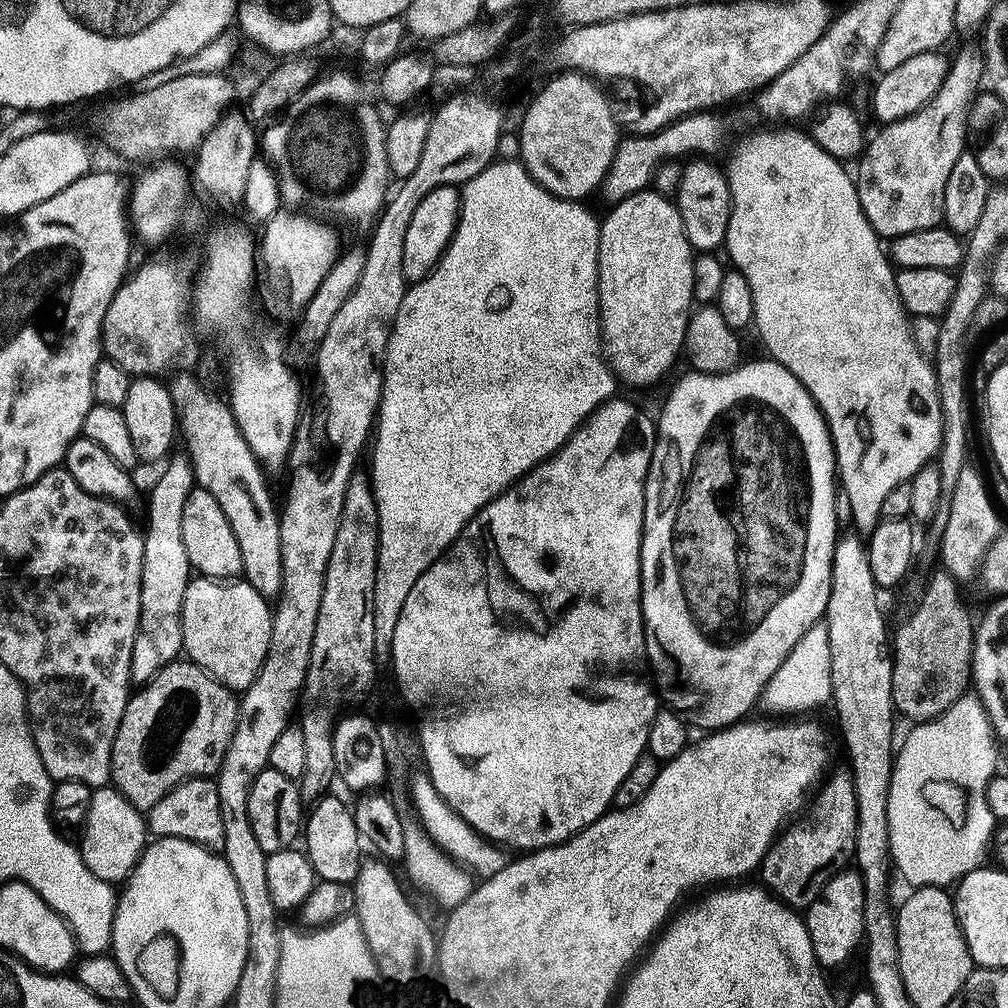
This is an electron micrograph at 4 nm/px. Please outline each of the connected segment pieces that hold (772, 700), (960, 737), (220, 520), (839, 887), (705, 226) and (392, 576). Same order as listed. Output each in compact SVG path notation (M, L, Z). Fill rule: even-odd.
M827 623L815 624L794 646L790 658L782 662L782 670L766 686L762 708L776 718L800 718L832 700L832 663L830 662L830 630Z
M967 694L944 716L937 720L930 721L928 724L917 724L912 728L913 732L904 740L904 745L899 745L898 755L894 760L892 769L892 785L890 786L890 794L888 795L888 821L890 822L890 857L891 863L894 865L895 871L900 872L900 876L906 883L912 884L913 889L918 888L943 888L947 889L948 884L955 885L957 882L969 876L971 872L976 871L985 863L984 860L990 856L990 849L993 847L996 834L998 831L998 821L994 818L994 810L990 810L990 802L988 801L988 787L990 782L998 774L996 768L1000 764L1000 748L998 737L995 729L992 728L992 722L988 717L987 710L984 708L983 701L976 694Z
M202 487L192 489L186 502L186 514L182 518L182 538L186 542L186 554L190 554L193 569L201 577L221 582L232 582L243 577L242 549L238 546L238 538L234 538L234 529L226 519L226 513L214 494Z
M845 870L828 883L826 890L822 890L818 902L814 902L814 906L808 908L806 913L808 933L821 968L825 970L840 968L859 948L861 951L866 940L864 915L867 905L864 879L859 871Z
M692 158L683 165L680 189L674 195L676 209L680 211L682 226L693 253L716 254L727 245L732 217L732 191L723 167L708 158ZM720 248L720 249L719 249Z
M493 162L493 163L492 163L492 164L491 164L491 165L489 165L489 167L488 167L488 168L487 168L487 169L485 169L485 171L484 171L484 172L482 172L482 173L480 173L480 174L478 174L478 176L477 176L477 177L475 177L475 178L474 178L474 179L472 179L472 180L471 180L471 181L469 181L469 182L468 182L468 183L465 183L465 184L464 184L464 185L463 185L463 188L462 188L462 199L461 199L461 201L460 201L460 225L458 225L458 227L457 227L457 228L456 228L456 233L455 233L455 234L454 234L454 238L453 238L453 239L452 239L452 241L451 241L451 242L450 242L450 246L449 246L449 247L448 247L448 249L447 249L447 250L446 250L446 251L444 251L444 256L443 256L443 258L442 258L442 259L441 259L441 260L440 260L440 261L439 261L439 262L438 262L438 266L437 266L437 267L436 267L436 268L435 268L435 269L434 269L434 271L433 271L433 272L432 272L432 273L430 273L430 274L429 274L429 275L428 275L428 276L427 276L427 278L425 278L425 280L423 280L423 282L422 282L422 283L421 283L421 284L413 284L413 285L411 285L411 287L409 287L409 288L408 288L408 289L407 289L407 292L406 292L406 294L405 294L405 300L404 300L404 301L403 301L403 302L402 302L402 308L401 308L401 312L400 312L400 313L399 313L399 314L398 314L398 318L397 318L397 322L396 322L396 325L395 325L395 326L394 326L394 328L393 328L393 334L392 334L392 337L391 337L391 338L390 338L390 342L389 342L389 352L388 352L388 361L387 361L387 364L386 364L386 366L385 366L385 376L384 376L384 397L383 397L383 398L381 398L381 400L380 400L380 414L379 414L379 417L378 417L378 419L377 419L377 421L376 421L376 426L375 426L375 429L374 429L374 443L373 443L373 444L372 444L372 445L371 445L371 448L370 448L370 456L371 456L371 452L372 452L372 477L370 477L370 483L371 483L371 486L372 486L372 493L373 493L373 494L374 494L374 498L375 498L375 499L376 499L376 505L377 505L377 506L378 506L378 522L379 522L379 523L380 523L380 573L379 573L379 574L378 574L378 578L377 578L377 579L376 579L376 605L375 605L375 606L374 606L374 634L375 634L375 635L376 635L376 651L377 651L377 653L379 653L379 655L380 655L380 656L381 656L381 657L384 657L384 658L388 658L388 657L391 657L391 655L392 655L392 639L393 639L393 638L394 638L394 630L395 630L395 629L396 629L396 627L397 627L397 626L398 626L398 618L402 618L402 606L406 606L406 598L410 598L410 590L414 590L414 585L416 585L416 584L417 584L417 583L418 583L418 578L422 578L422 574L426 574L426 570L430 570L430 566L434 566L434 565L435 565L435 564L437 564L437 562L439 562L439 561L440 561L440 560L441 560L441 559L442 559L442 557L444 557L444 556L445 556L445 554L446 554L446 553L447 553L447 552L449 552L449 550L450 550L450 549L452 549L452 548L453 548L453 547L454 547L454 545L456 545L456 543L457 543L457 542L458 542L458 538L459 538L459 537L460 537L460 535L462 535L462 534L463 534L463 533L464 533L464 531L465 531L465 530L466 530L466 528L467 528L467 527L468 527L468 526L470 526L470 522L471 522L471 521L472 521L472 519L473 519L473 518L475 518L475 517L476 517L476 516L477 516L477 515L478 515L478 514L479 514L479 513L480 513L480 511L482 511L482 510L483 510L483 508L485 508L485 507L486 507L486 506L490 506L490 502L494 502L494 501L495 501L495 500L497 500L497 498L499 498L499 496L501 496L501 494L502 494L502 493L504 493L504 492L509 492L509 491L510 491L510 490L511 490L511 488L512 488L512 487L513 487L513 486L514 486L514 485L515 485L515 484L516 484L516 483L517 483L517 482L518 482L518 481L519 481L519 480L523 480L523 479L524 479L524 477L526 477L526 476L529 476L529 474L530 474L530 473L531 473L531 472L533 472L533 471L534 471L534 470L535 470L535 468L536 468L536 467L538 467L538 465L539 465L539 464L545 464L545 463L546 463L546 462L547 462L547 461L548 461L548 459L550 459L550 458L551 458L551 456L556 456L556 455L557 455L557 454L559 454L559 452L561 452L561 451L562 451L562 450L563 450L563 449L564 449L564 447L565 447L565 446L566 446L566 442L570 442L570 438L571 438L571 437L572 437L572 436L573 436L573 435L574 435L574 433L576 433L576 431L577 431L577 430L578 430L578 429L579 429L579 428L580 428L580 427L581 427L581 426L583 426L583 424L585 424L585 423L586 423L586 422L587 422L587 420L588 420L588 419L589 419L589 418L590 418L590 417L592 417L592 416L593 416L593 415L594 415L594 413L596 413L596 411L597 411L597 410L598 410L598 409L599 409L599 408L601 408L601 407L602 407L602 406L603 406L603 404L607 404L607 403L608 403L608 401L609 401L609 400L611 400L611 399L613 399L613 397L615 397L615 396L616 396L616 395L617 395L617 392L616 392L616 388L617 388L617 389L618 389L618 381L617 381L617 378L616 378L616 374L615 374L615 372L613 372L613 370L612 370L612 366L611 366L611 364L609 364L609 362L608 362L608 357L607 357L607 355L606 355L606 345L605 345L605 343L604 343L604 325L603 325L603 323L602 323L602 319L601 319L601 317L600 317L600 226L601 226L601 221L600 221L600 220L599 220L599 219L597 219L597 220L595 220L595 218L594 218L594 217L592 217L592 216L591 216L591 214L590 214L590 213L588 213L588 212L587 212L587 210L586 210L586 209L584 209L584 207L585 207L585 205L584 205L584 204L583 204L583 203L580 203L580 202L573 202L573 201L571 201L571 200L559 200L559 199L558 199L558 197L557 197L557 196L553 196L553 195L552 195L552 193L551 193L551 192L547 192L547 190L545 190L545 189L544 189L544 188L543 188L543 186L542 186L542 185L541 185L541 184L539 184L539 183L538 183L538 182L537 182L537 181L536 181L536 180L535 180L535 179L534 179L534 178L533 178L533 176L532 176L532 175L531 175L531 174L530 174L530 173L528 173L528 169L527 169L527 168L525 168L525 167L524 167L524 165L523 165L523 163L520 163L520 162L516 162L516 164L500 164L500 163L501 163L501 162Z

